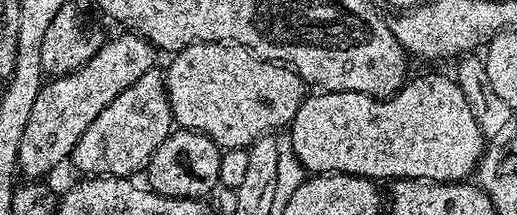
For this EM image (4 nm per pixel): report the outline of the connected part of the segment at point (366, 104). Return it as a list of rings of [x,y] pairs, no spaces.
[[[427,72],[424,76],[419,76],[403,85],[394,96],[380,98],[377,96],[366,96],[364,92],[324,92],[316,91],[308,95],[307,99],[301,102],[297,114],[291,119],[289,133],[291,140],[289,146],[295,152],[295,157],[303,164],[304,169],[311,174],[330,174],[333,172],[343,172],[347,176],[364,175],[376,182],[394,182],[397,180],[436,180],[442,184],[453,184],[463,182],[467,176],[476,171],[479,167],[479,160],[485,151],[485,137],[483,131],[479,129],[477,118],[473,116],[473,110],[469,108],[469,102],[465,100],[465,94],[461,94],[461,86],[450,75],[442,76],[439,72]]]

